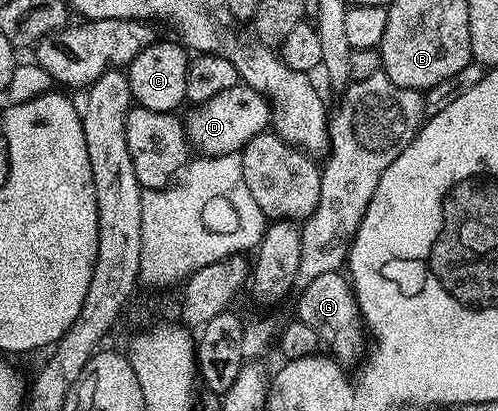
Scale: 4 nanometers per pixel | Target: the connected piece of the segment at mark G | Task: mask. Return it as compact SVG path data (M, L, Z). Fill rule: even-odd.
M329 270L316 276L316 280L305 283L301 289L302 295L298 298L297 321L308 324L308 328L313 328L319 343L339 363L354 362L358 357L361 359L363 357L364 323L358 304L354 300L354 290L350 287L347 275L337 270Z

